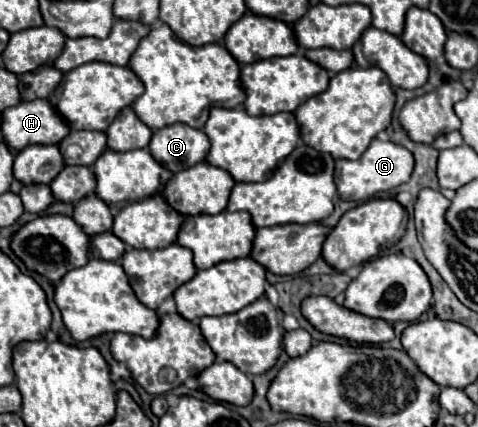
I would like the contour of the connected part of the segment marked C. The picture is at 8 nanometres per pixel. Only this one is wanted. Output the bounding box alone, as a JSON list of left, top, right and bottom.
[149,124,209,174]

